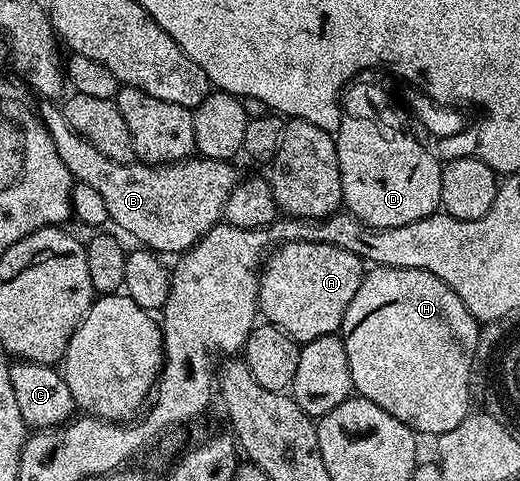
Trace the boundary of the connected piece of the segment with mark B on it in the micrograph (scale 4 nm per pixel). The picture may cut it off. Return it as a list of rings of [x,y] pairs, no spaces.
[[[48,99],[41,100],[39,104],[38,116],[50,131],[50,139],[54,139],[54,147],[58,147],[58,155],[62,155],[66,171],[70,171],[73,182],[94,187],[94,191],[102,195],[108,220],[113,226],[117,225],[115,228],[121,234],[129,233],[136,243],[157,254],[179,255],[192,248],[221,220],[226,199],[230,191],[234,191],[238,180],[232,161],[215,161],[193,155],[171,165],[114,163],[114,159],[106,159],[98,147],[82,139],[82,135],[66,123],[59,104]]]

